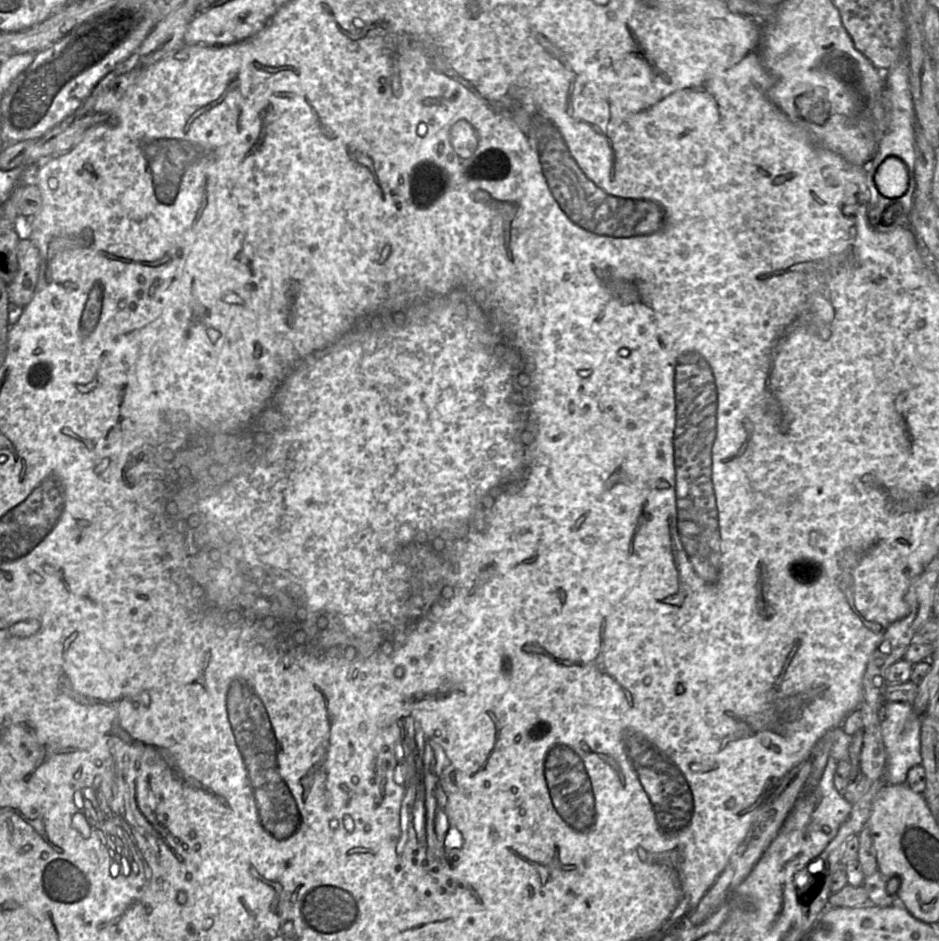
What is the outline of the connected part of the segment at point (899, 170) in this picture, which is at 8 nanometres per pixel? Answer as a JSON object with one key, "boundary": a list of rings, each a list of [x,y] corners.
{"boundary":[[[894,156],[887,157],[877,168],[874,182],[882,196],[898,198],[908,186],[908,172],[904,163]]]}

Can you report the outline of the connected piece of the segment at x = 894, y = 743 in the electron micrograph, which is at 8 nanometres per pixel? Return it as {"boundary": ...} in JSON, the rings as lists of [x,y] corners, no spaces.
{"boundary":[[[885,701],[886,718],[880,723],[882,738],[886,749],[885,784],[904,784],[910,768],[922,763],[921,756],[921,720],[908,702]]]}

